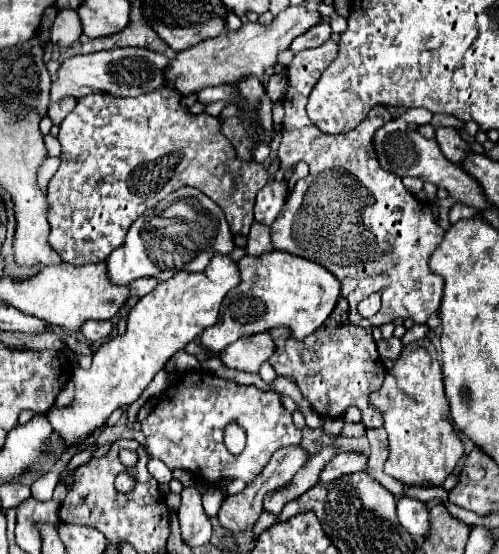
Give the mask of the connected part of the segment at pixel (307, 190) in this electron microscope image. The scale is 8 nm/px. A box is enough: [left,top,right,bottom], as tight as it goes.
[272,41,444,327]

